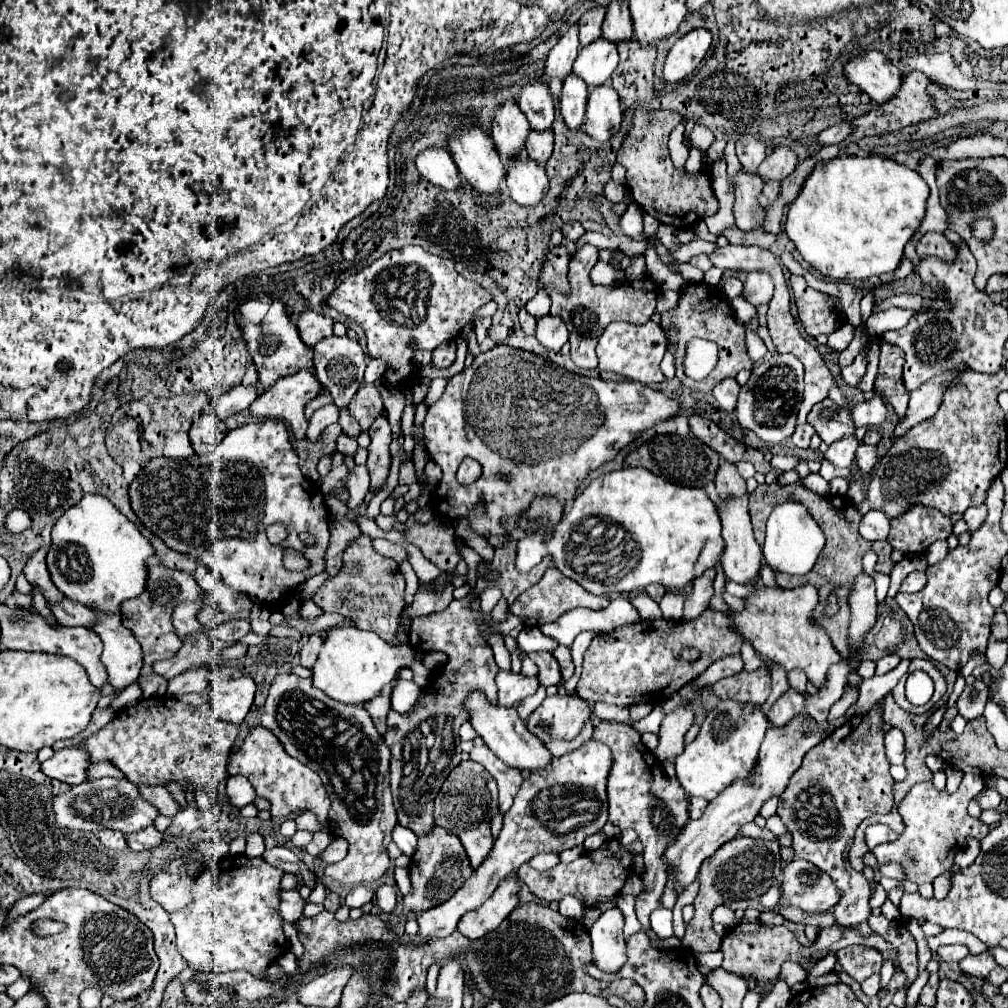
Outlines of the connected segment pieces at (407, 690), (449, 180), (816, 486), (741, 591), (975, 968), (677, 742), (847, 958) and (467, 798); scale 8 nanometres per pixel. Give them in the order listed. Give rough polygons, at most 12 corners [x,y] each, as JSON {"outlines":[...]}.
{"outlines":[[[398,678],[392,708],[408,712],[420,696],[420,686]],[[428,148],[416,168],[434,186],[462,188],[446,150]],[[820,474],[800,478],[800,484],[816,494],[828,494],[830,486]],[[736,582],[726,584],[726,592],[732,596],[746,598],[755,582],[742,586]],[[990,950],[960,960],[964,974],[986,978],[996,960]],[[690,706],[666,714],[656,756],[674,758],[684,750],[692,726]],[[868,946],[838,950],[838,964],[856,982],[880,972]],[[472,760],[436,796],[436,826],[460,838],[474,868],[492,850],[494,778]]]}

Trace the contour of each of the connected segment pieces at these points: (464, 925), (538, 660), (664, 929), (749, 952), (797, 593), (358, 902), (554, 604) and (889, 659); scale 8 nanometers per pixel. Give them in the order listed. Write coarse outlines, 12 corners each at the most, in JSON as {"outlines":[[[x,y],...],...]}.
{"outlines":[[[506,878],[458,932],[476,940],[496,930],[518,904],[518,880]],[[530,652],[540,684],[560,684],[560,666],[548,652]],[[658,908],[650,914],[650,926],[660,938],[674,934],[672,910]],[[738,924],[722,940],[722,968],[768,996],[782,962],[810,962],[848,928],[806,948],[786,926]],[[810,584],[756,588],[730,618],[756,652],[820,688],[844,658]],[[356,886],[346,894],[344,904],[360,908],[374,898],[366,886]],[[550,566],[512,604],[524,626],[540,628],[574,608],[604,610],[586,592]],[[896,654],[876,662],[876,674],[894,670],[900,662]]]}

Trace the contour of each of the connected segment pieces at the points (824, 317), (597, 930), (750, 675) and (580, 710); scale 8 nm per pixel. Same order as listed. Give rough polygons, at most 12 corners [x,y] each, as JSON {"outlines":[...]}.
{"outlines":[[[792,276],[794,302],[810,336],[840,326],[826,294]],[[610,908],[590,928],[594,964],[616,972],[626,956],[624,914]],[[766,670],[740,672],[710,688],[718,700],[764,704]],[[546,696],[528,716],[544,744],[574,740],[590,718],[580,696]]]}

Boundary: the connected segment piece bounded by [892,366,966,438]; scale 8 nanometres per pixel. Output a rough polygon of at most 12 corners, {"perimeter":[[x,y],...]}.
{"perimeter":[[958,370],[928,380],[910,394],[904,422],[892,438],[932,418],[942,402],[942,390]]}

